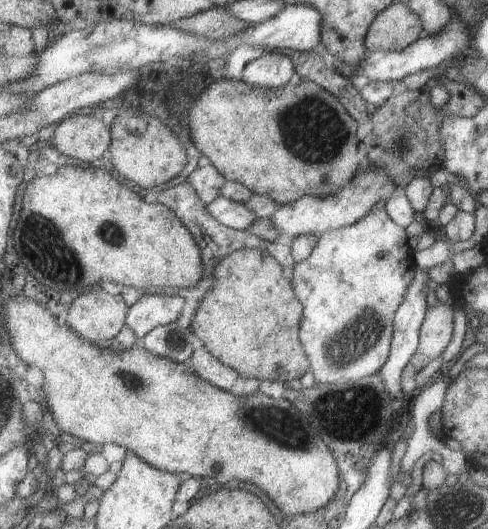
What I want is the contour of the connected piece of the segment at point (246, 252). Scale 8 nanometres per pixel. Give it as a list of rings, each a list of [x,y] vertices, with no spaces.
[[[243,248],[224,257],[217,266],[214,286],[199,303],[192,328],[198,342],[206,345],[213,355],[248,378],[261,377],[271,381],[298,381],[311,371],[307,351],[299,339],[299,327],[303,321],[303,303],[297,297],[291,281],[283,275],[284,265],[269,251]]]

